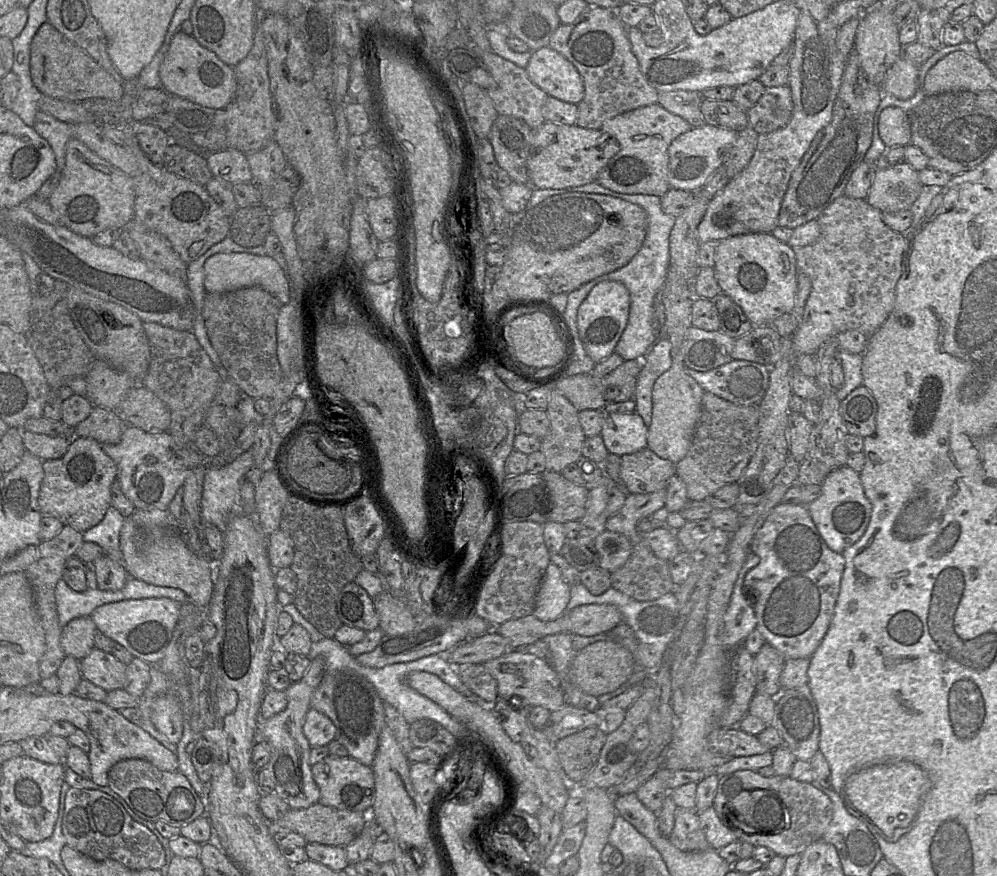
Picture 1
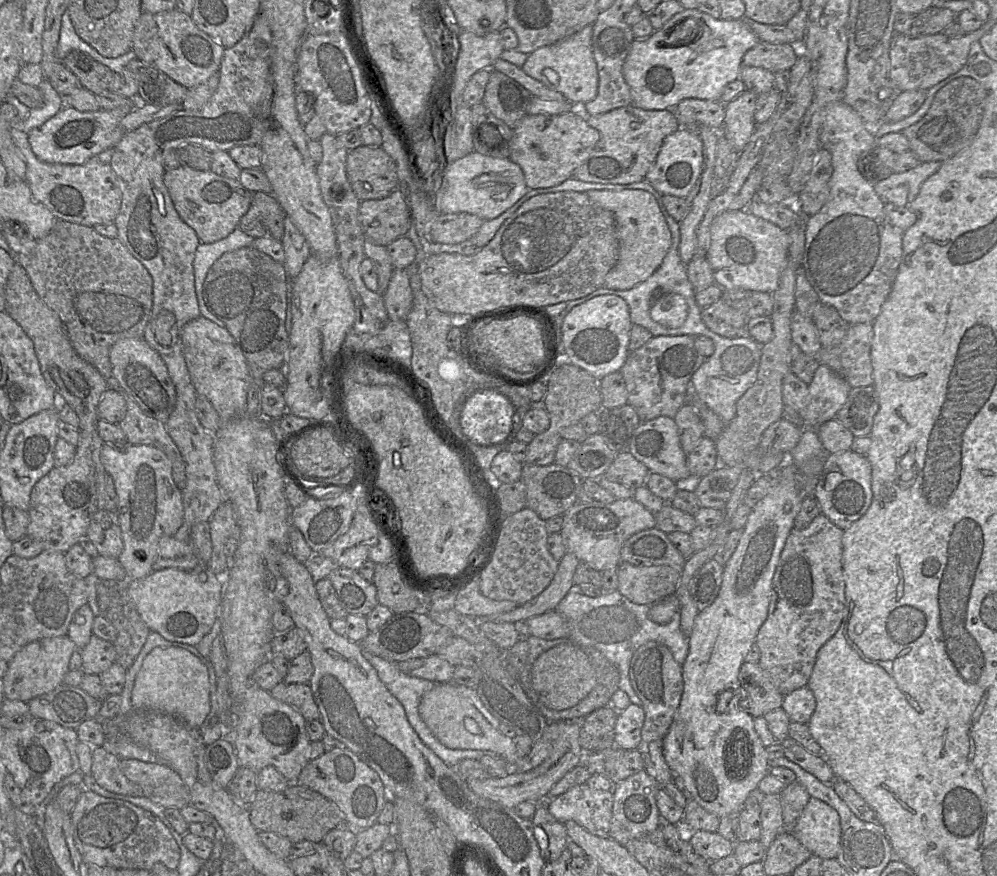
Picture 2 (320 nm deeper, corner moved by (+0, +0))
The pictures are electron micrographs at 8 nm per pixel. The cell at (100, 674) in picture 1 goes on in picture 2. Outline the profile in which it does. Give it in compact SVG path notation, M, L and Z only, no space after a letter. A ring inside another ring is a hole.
M93 634L80 653L82 657L80 670L84 674L99 675L116 661L116 650L113 643Z

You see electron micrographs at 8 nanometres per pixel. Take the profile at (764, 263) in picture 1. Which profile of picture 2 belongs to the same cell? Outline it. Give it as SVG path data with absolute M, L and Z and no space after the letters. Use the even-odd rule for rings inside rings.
M747 209L725 211L712 222L707 260L715 283L723 290L744 289L773 294L781 274L788 265L789 231L748 212Z

